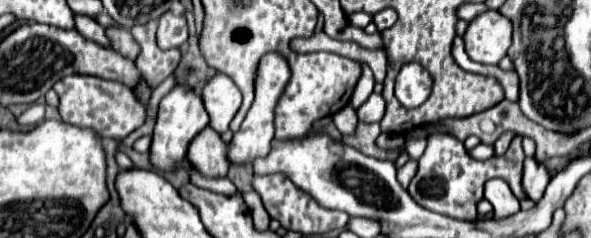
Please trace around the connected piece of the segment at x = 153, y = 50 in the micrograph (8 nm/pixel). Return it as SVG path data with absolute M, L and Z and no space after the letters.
M157 21L136 25L131 29L133 38L141 47L140 56L136 63L140 65L140 71L151 89L155 89L161 81L165 81L179 65L181 51L179 49L161 49L157 45L155 33L157 33Z

